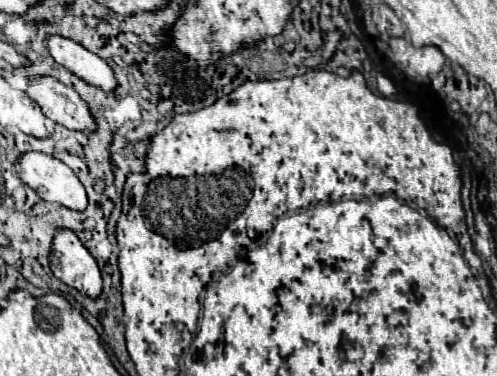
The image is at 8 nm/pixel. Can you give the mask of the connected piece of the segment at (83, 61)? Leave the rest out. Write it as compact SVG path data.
M49 35L47 49L57 63L77 73L81 79L93 85L99 85L105 91L111 91L117 87L111 67L103 59L99 59L95 53L87 51L81 43L63 35Z

